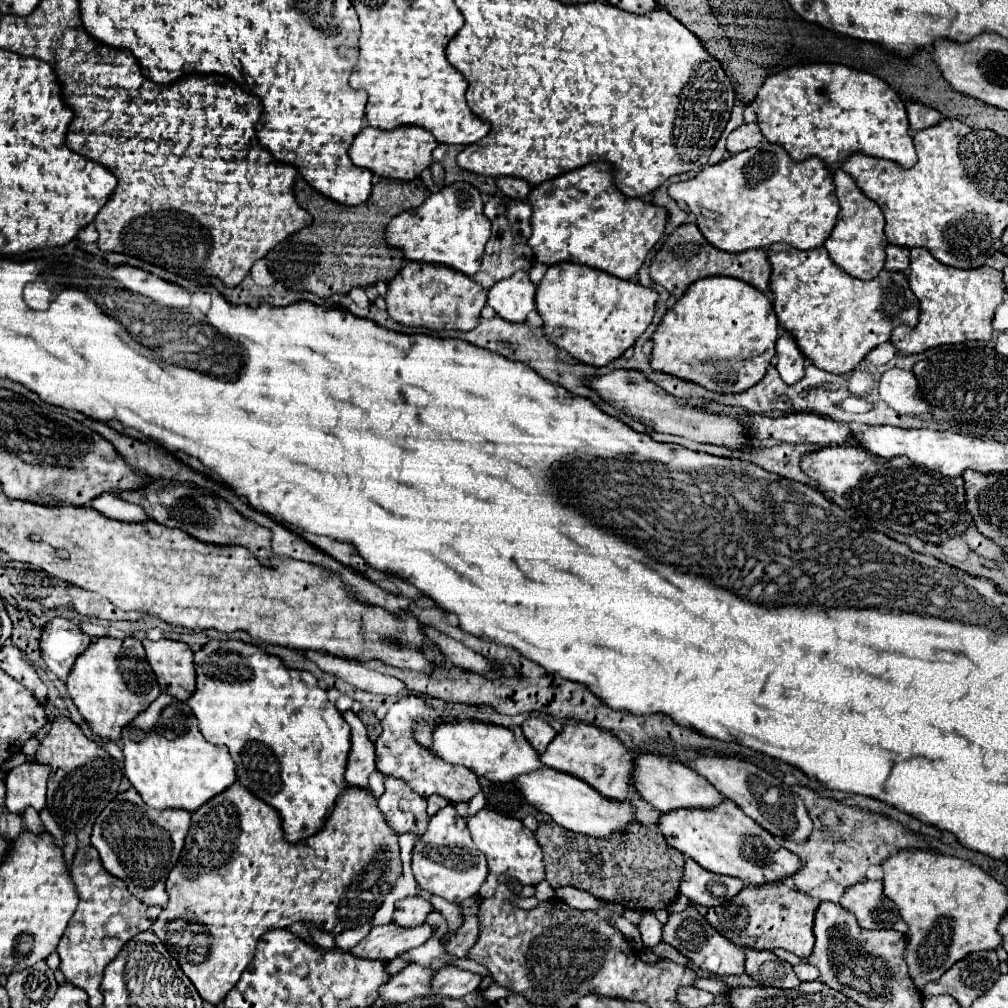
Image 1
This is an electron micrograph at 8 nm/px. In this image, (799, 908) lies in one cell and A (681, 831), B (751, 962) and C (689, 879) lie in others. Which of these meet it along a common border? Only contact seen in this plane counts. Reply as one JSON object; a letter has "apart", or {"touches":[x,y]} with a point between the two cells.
{"A":{"touches":[764,884]},"B":{"touches":[759,948]},"C":{"touches":[724,902]}}

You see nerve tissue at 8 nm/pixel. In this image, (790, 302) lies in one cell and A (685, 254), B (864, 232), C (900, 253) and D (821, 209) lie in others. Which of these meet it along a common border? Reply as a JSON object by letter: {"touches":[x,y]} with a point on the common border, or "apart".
{"A":{"touches":[770,274]},"B":{"touches":[845,271]},"C":{"touches":[893,271]},"D":{"touches":[794,246]}}

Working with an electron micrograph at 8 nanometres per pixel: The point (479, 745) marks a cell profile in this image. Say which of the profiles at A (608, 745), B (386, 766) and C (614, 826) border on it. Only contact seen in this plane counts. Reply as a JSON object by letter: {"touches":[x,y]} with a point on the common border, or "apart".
{"A":{"touches":[541,760]},"B":{"touches":[454,763]},"C":{"touches":[530,772]}}

